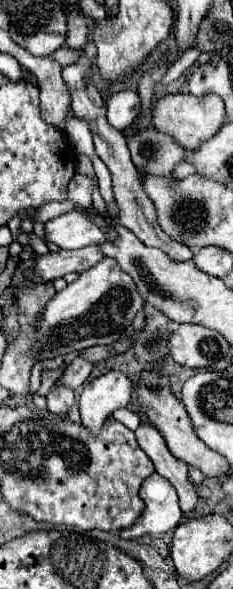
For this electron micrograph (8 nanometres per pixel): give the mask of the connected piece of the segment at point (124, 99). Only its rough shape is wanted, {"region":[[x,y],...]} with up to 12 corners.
{"region":[[137,90],[107,100],[107,120],[127,128],[141,112]]}

